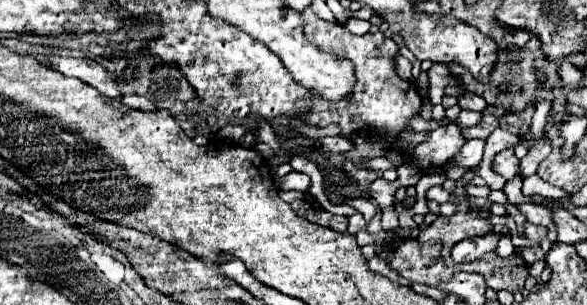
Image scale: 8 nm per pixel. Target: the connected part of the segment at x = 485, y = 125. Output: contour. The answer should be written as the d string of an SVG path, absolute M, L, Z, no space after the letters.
M487 106L483 112L481 112L481 122L477 126L471 126L471 128L461 128L461 134L465 140L471 140L471 138L481 138L485 140L497 126L499 126L499 118L505 114L503 108L495 108L495 106Z

